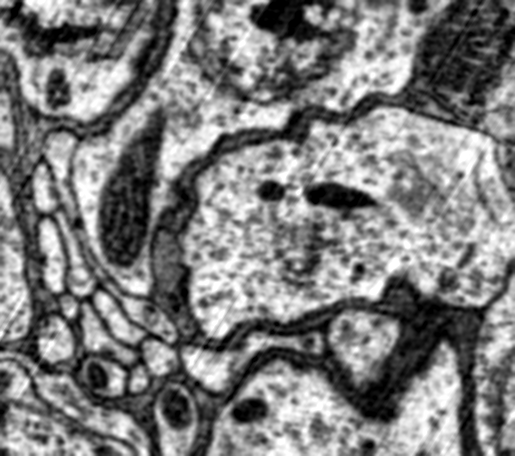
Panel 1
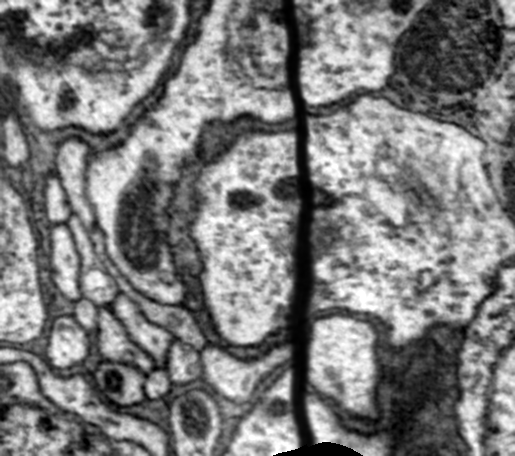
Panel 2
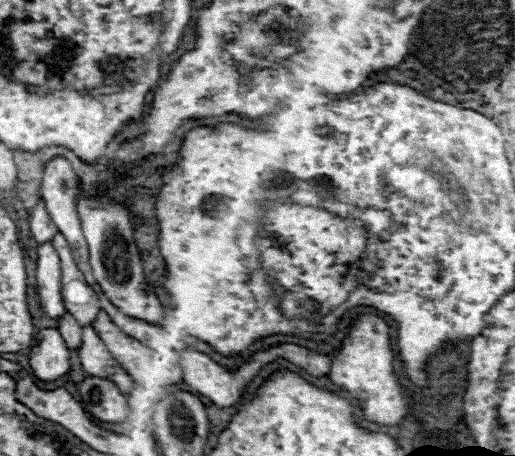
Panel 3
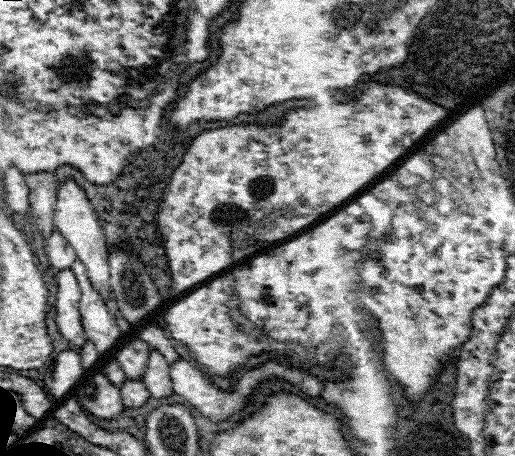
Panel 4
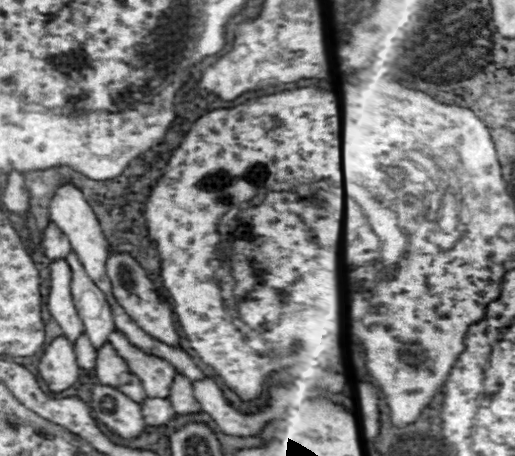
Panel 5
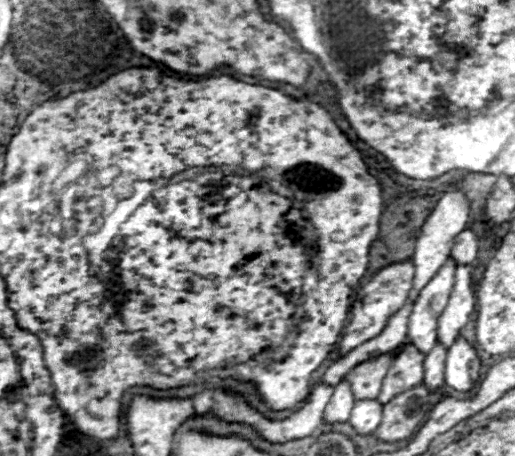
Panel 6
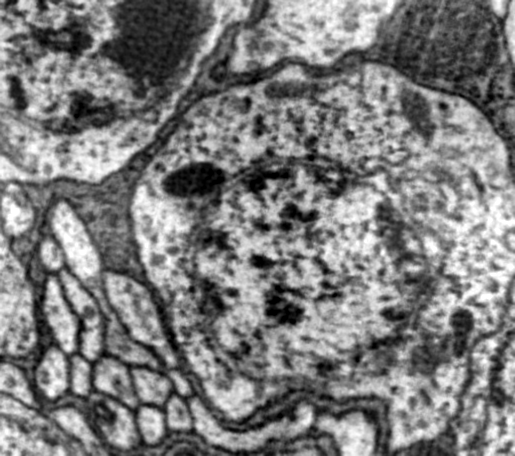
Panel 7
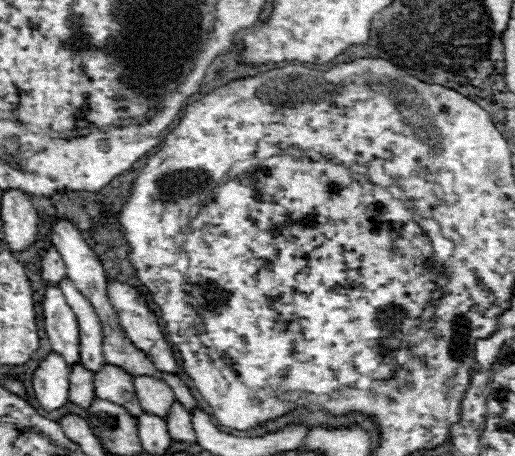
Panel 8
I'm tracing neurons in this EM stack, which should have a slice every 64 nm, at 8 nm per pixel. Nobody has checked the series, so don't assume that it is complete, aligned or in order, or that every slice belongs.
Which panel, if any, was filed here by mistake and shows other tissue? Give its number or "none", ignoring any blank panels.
none

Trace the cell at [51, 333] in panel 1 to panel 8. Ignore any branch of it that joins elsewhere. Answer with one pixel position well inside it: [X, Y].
[51, 382]

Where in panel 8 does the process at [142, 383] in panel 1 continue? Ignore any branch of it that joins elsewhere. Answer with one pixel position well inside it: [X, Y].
[155, 440]

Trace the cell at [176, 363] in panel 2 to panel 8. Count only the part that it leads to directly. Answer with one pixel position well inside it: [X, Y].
[180, 424]

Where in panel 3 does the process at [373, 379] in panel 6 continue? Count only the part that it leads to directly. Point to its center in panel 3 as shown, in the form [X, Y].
[139, 361]

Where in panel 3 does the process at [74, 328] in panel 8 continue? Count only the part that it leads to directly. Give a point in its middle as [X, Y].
[49, 267]

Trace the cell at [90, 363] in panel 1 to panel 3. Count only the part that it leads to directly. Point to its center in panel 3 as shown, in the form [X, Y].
[101, 398]

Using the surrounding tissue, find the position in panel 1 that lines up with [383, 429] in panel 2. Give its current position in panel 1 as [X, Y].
[397, 428]

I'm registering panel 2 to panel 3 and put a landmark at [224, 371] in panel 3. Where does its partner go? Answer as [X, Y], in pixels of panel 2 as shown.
[243, 376]

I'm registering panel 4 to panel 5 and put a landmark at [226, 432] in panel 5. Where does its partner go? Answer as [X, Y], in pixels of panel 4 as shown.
[203, 424]

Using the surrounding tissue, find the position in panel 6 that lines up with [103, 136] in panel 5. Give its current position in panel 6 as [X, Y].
[419, 131]

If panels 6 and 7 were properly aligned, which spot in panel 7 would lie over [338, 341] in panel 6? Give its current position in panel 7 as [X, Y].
[176, 341]

